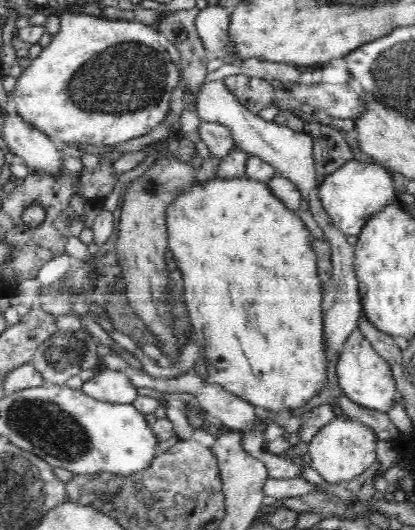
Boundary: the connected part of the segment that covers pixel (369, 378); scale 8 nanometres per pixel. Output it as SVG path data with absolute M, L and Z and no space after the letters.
M356 327L345 340L336 361L336 378L342 393L355 404L378 412L390 411L397 402L397 380L390 365L374 350L370 341Z

